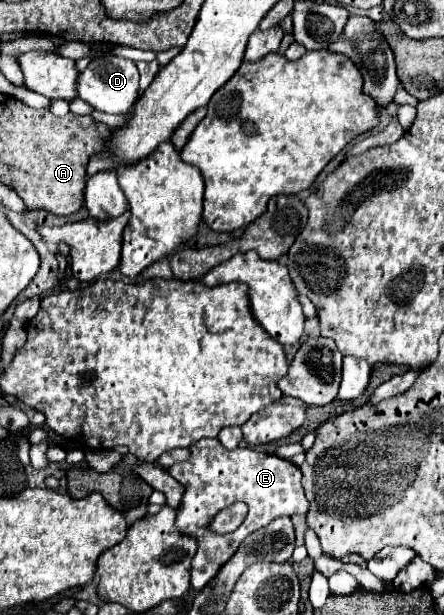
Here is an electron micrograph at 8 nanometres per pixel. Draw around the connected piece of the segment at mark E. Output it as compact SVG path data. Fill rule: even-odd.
M199 439L190 447L191 457L183 463L173 465L169 471L171 475L185 487L185 497L181 507L177 509L177 523L175 531L189 533L197 537L199 551L193 559L191 567L191 587L195 591L203 589L207 581L215 577L221 565L239 549L243 539L253 531L265 527L275 517L291 517L291 515L305 515L309 503L305 499L301 487L301 471L287 459L277 455L259 453L249 447L225 449L219 439ZM235 501L245 501L249 507L249 515L229 535L215 535L207 529L211 519L217 511L225 509Z

